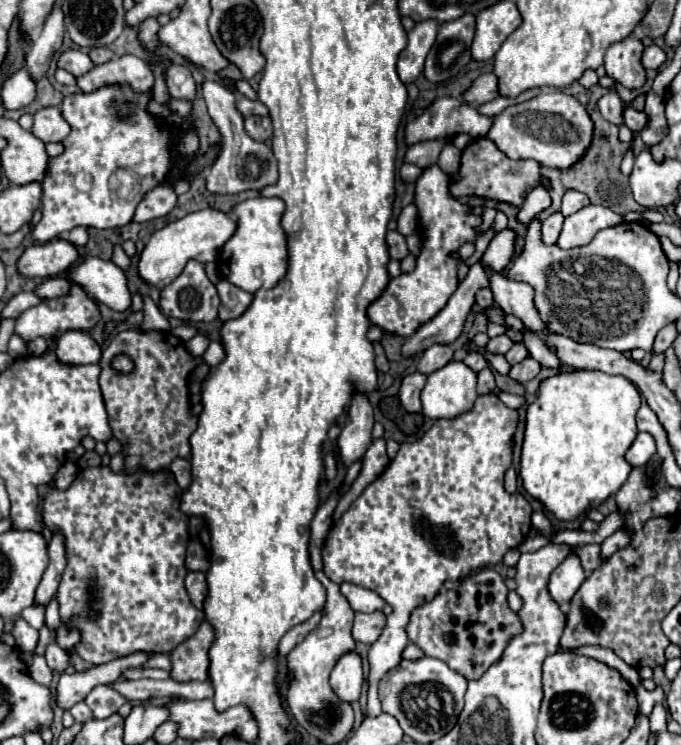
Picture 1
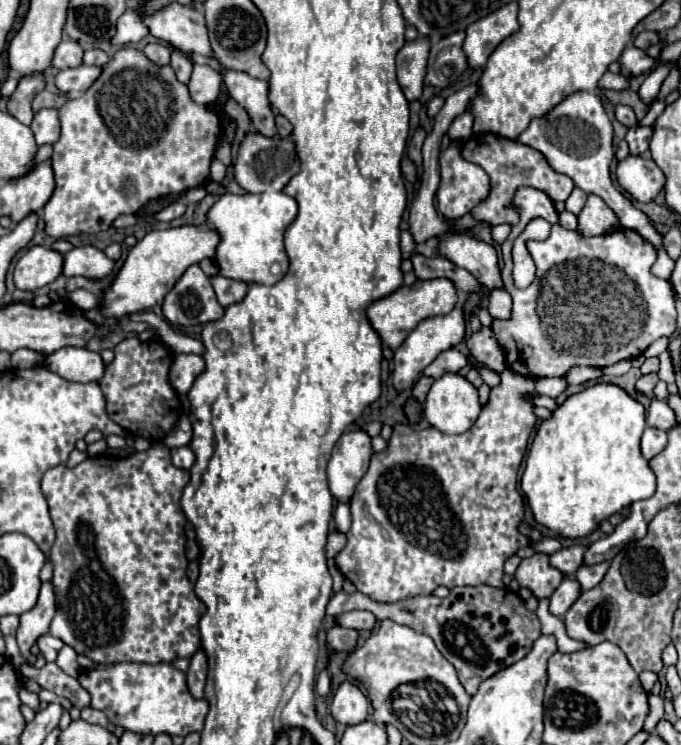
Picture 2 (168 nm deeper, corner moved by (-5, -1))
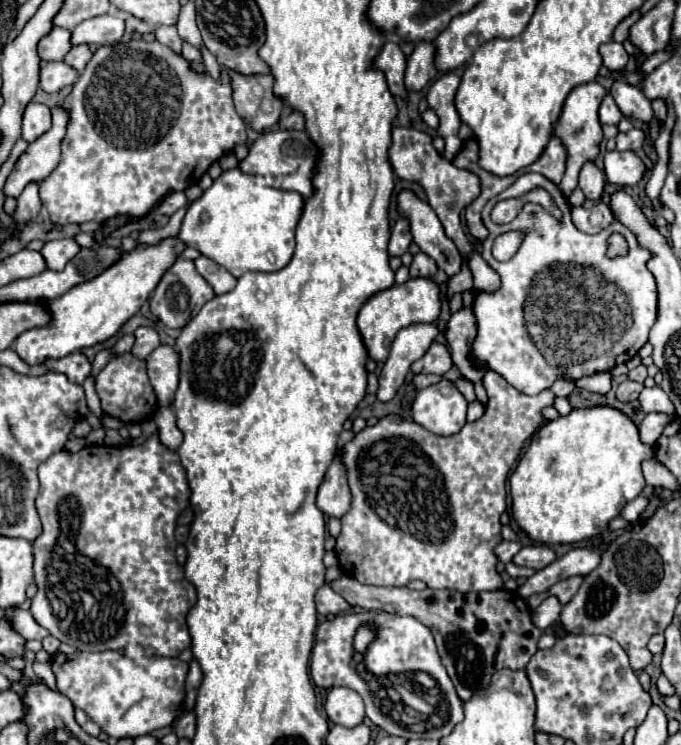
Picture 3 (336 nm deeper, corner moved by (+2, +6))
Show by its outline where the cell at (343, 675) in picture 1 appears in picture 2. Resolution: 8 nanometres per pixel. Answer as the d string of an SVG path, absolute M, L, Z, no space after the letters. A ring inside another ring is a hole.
M345 681L341 683L341 687L333 697L331 717L343 725L357 725L367 719L369 713L367 709L369 709L369 699L365 697L365 693L355 683Z

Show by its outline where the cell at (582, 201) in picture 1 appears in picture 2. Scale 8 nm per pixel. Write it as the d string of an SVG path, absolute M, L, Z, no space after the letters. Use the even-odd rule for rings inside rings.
M573 189L573 193L571 193L571 195L569 195L569 199L565 201L567 211L571 211L571 213L575 213L575 215L577 215L577 213L583 209L585 199L587 199L587 193L585 193L585 191L581 191L581 189Z

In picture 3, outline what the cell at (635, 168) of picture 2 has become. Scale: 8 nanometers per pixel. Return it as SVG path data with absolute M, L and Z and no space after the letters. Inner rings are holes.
M614 150L614 152L606 152L604 156L604 172L610 184L632 188L644 178L646 166L636 152Z

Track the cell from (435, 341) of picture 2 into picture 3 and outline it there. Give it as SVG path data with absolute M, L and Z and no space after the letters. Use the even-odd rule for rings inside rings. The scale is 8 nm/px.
M434 322L410 324L398 332L396 340L392 342L390 356L384 362L384 368L380 374L380 388L376 394L378 400L388 402L394 398L396 390L404 384L412 362L416 362L428 352L438 332L440 330Z

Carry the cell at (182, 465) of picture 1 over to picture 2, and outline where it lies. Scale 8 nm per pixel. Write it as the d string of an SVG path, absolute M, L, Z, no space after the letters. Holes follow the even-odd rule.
M189 445L171 449L171 459L173 459L173 465L179 469L191 469L191 465L195 463L195 455Z

